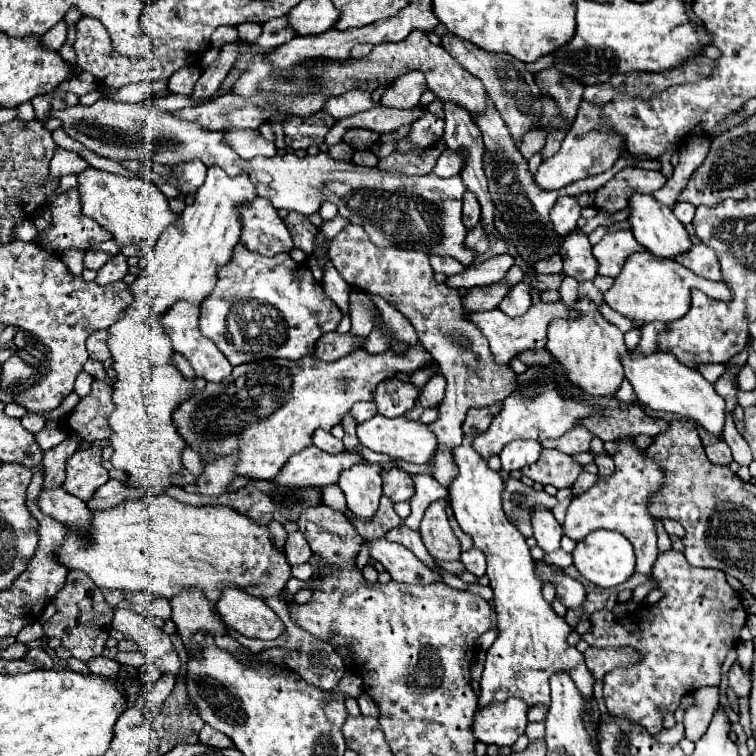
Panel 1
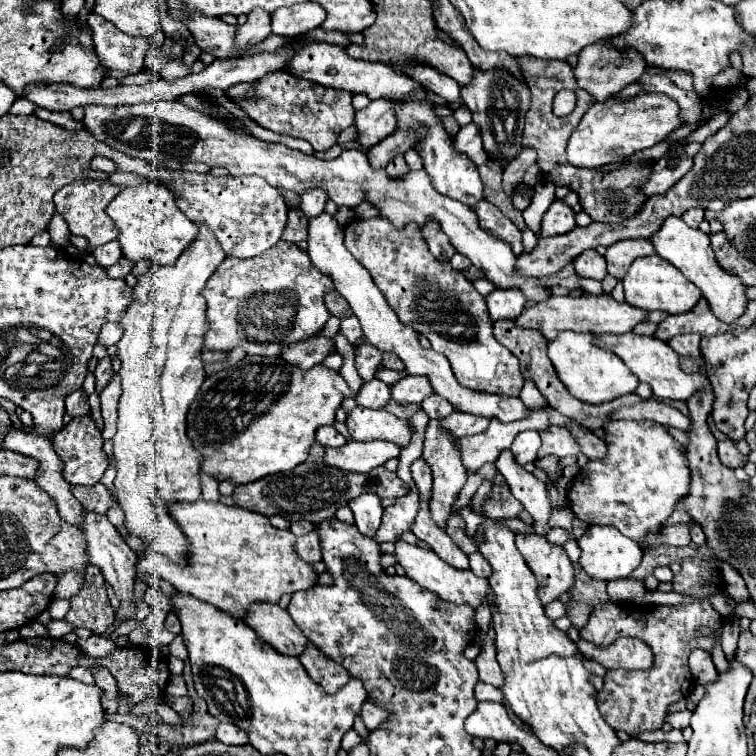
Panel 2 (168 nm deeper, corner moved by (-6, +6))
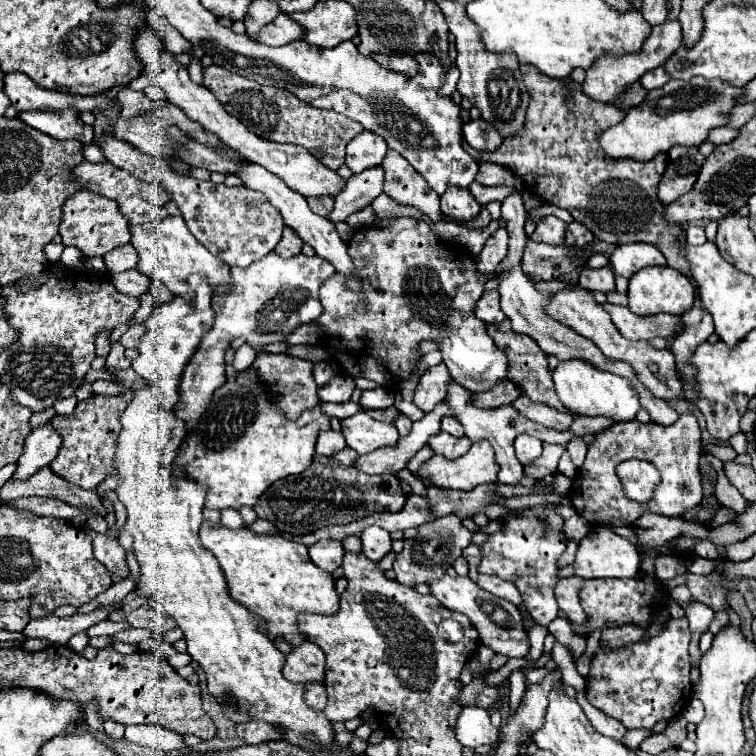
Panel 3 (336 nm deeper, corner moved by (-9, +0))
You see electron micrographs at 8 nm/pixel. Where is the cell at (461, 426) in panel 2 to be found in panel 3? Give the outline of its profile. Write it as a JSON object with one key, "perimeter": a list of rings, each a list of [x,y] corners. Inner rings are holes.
{"perimeter":[[[439,432],[439,434],[435,434],[435,438],[429,438],[427,444],[435,450],[435,454],[443,454],[445,458],[459,458],[461,454],[465,454],[471,448],[473,442],[467,436],[455,438],[453,434]]]}

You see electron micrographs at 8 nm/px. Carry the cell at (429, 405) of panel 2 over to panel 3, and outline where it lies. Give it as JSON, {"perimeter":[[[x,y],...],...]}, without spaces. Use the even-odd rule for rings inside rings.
{"perimeter":[[[453,416],[443,418],[443,422],[441,422],[441,430],[449,432],[449,434],[453,434],[453,436],[463,436],[463,426],[461,426]]]}

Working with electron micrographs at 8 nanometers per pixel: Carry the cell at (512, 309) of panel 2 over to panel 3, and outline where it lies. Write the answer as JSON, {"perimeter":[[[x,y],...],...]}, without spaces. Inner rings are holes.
{"perimeter":[[[497,290],[485,292],[485,294],[477,300],[475,316],[481,318],[481,320],[487,322],[487,324],[497,324],[497,322],[505,320],[505,314],[503,314],[503,310],[501,310],[501,306],[499,306],[499,292],[497,292]]]}

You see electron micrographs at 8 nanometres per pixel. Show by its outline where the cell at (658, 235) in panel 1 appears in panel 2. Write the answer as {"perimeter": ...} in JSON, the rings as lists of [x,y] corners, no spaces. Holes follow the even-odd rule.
{"perimeter":[[[672,216],[672,220],[666,220],[664,228],[660,228],[660,232],[656,232],[656,236],[652,236],[652,244],[664,260],[674,264],[692,284],[696,284],[700,288],[702,298],[708,302],[710,310],[722,322],[732,324],[732,320],[738,320],[744,314],[746,304],[748,304],[746,286],[742,284],[742,280],[738,276],[720,268],[720,264],[714,256],[714,250],[710,246],[708,234],[704,234],[702,230],[688,228],[682,218]]]}

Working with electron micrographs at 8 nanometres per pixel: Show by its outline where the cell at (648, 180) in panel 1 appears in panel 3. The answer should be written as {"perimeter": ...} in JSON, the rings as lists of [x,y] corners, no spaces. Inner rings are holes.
{"perimeter":[[[673,146],[669,152],[667,170],[663,172],[663,178],[659,182],[659,200],[663,204],[677,200],[685,192],[689,192],[697,180],[697,174],[701,170],[701,164],[705,158],[699,154],[699,150],[687,148],[687,146]]]}

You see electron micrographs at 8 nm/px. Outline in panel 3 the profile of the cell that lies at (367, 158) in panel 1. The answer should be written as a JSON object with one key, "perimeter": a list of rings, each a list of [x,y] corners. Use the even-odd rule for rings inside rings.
{"perimeter":[[[387,150],[383,158],[385,170],[385,188],[383,192],[391,196],[399,204],[409,204],[421,210],[433,224],[443,222],[443,214],[439,208],[439,196],[427,186],[425,178],[419,172],[411,170],[411,164],[397,154],[395,150]]]}

